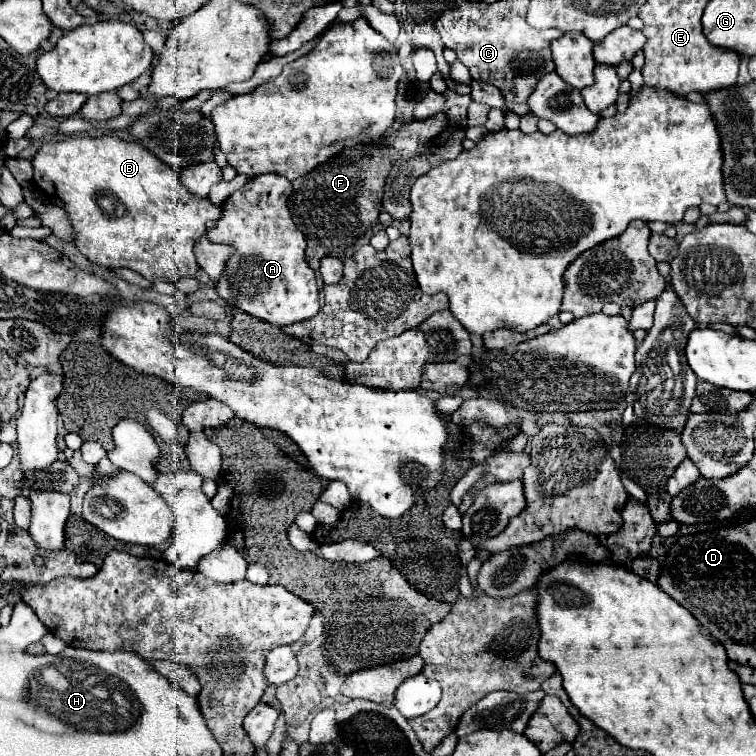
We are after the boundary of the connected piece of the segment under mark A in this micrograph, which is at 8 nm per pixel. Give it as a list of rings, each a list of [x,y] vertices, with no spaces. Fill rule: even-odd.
[[[279,175],[253,177],[223,203],[221,219],[211,231],[207,231],[207,237],[213,243],[229,243],[235,247],[235,255],[231,257],[227,269],[217,281],[217,293],[229,305],[277,327],[299,323],[319,313],[319,297],[317,297],[319,293],[315,285],[315,273],[305,261],[305,237],[291,219],[287,207],[289,195],[291,195],[291,183],[285,177]]]

